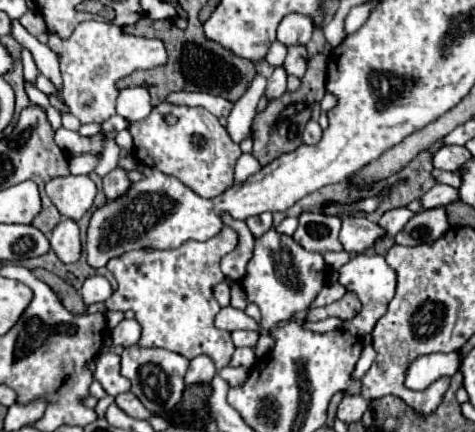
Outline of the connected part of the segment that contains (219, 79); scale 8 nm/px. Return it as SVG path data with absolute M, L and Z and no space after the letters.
M141 17L137 23L133 23L133 27L123 27L123 31L137 37L157 37L165 43L165 49L169 53L169 61L163 67L153 67L149 71L135 71L133 75L117 83L117 87L121 89L147 83L153 107L165 101L165 97L173 91L205 91L205 93L221 95L229 101L237 101L249 89L253 77L257 75L255 65L251 61L237 57L229 49L211 41L205 35L203 25L197 17L189 17L189 25L185 31L175 27L173 21L153 21L149 17Z

